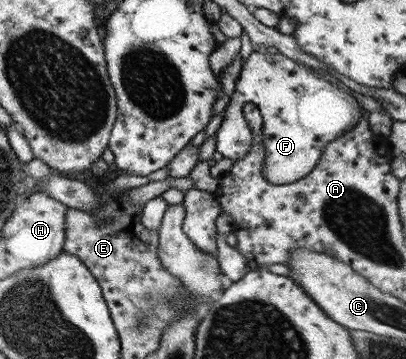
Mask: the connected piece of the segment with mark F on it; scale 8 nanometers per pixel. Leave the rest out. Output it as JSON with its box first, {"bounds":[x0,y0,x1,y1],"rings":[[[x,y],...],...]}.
{"bounds":[214,50,367,183],"rings":[[[253,50],[241,63],[233,92],[222,109],[223,120],[214,133],[214,150],[222,158],[239,160],[253,144],[251,127],[247,125],[243,114],[243,105],[247,103],[259,110],[265,150],[262,174],[271,183],[292,183],[309,174],[326,144],[353,128],[359,119],[367,115],[356,99],[301,63],[295,63],[279,53],[261,54]]]}

